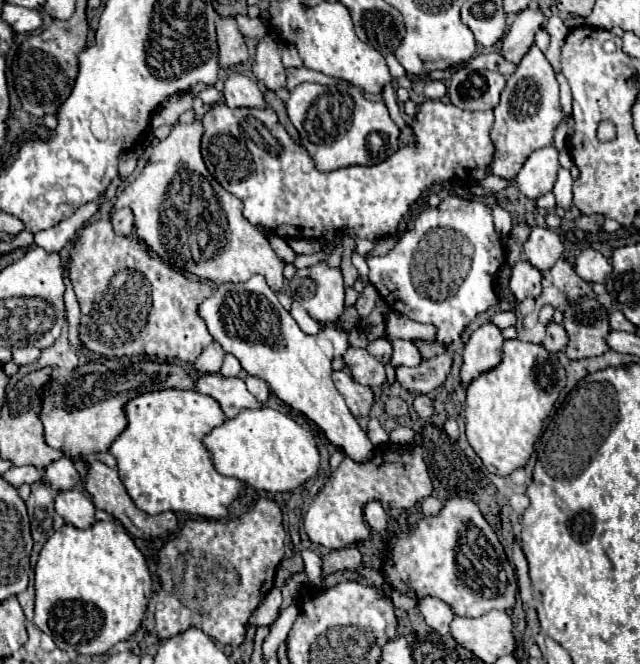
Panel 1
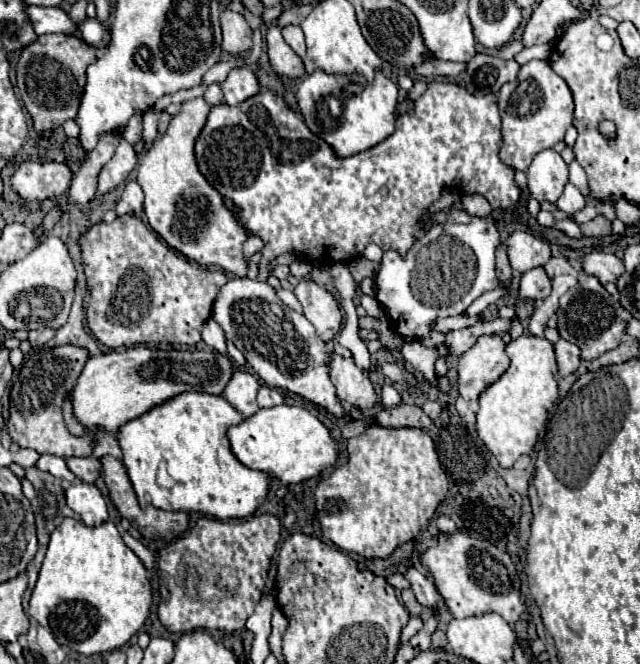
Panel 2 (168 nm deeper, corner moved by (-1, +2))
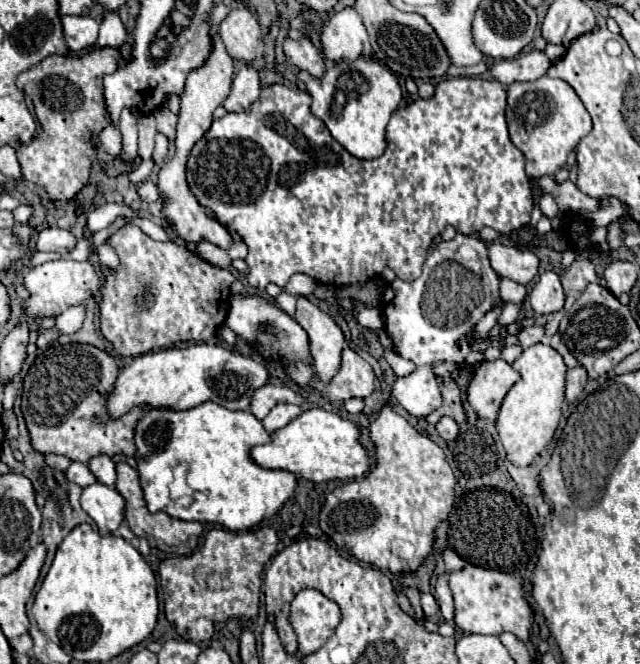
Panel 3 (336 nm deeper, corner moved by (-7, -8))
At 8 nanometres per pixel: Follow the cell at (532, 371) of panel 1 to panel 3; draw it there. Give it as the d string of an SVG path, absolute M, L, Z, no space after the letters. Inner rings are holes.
M535 344L523 350L523 354L513 362L513 368L521 374L519 382L507 392L499 416L497 416L497 432L505 446L507 458L515 466L529 466L535 456L551 442L559 418L561 418L561 404L565 400L565 372L567 366L561 354L547 346Z

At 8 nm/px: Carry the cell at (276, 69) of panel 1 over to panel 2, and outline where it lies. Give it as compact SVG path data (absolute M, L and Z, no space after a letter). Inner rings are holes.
M269 26L267 30L267 54L269 54L269 64L275 74L285 76L285 78L301 78L305 76L303 60L285 44L281 30L277 26Z

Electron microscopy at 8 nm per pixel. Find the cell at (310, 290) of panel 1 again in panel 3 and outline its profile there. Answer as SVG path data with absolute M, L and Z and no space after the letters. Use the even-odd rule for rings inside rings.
M307 296L297 298L297 310L293 318L309 336L309 352L313 358L315 376L321 382L329 382L341 368L341 352L345 346L341 328Z

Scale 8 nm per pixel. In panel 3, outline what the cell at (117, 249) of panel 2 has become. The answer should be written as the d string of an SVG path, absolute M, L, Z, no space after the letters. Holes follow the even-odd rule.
M123 224L109 236L107 242L117 244L121 268L117 272L105 270L105 284L101 290L101 332L113 344L117 354L141 356L159 348L173 346L177 342L209 342L215 336L215 330L225 322L229 312L229 286L235 282L235 276L229 270L205 262L197 254L171 240L155 242L135 224Z

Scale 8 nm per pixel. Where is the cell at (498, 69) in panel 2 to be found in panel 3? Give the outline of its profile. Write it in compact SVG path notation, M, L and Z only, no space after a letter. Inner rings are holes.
M529 50L513 60L499 60L491 74L495 80L499 80L503 86L509 86L511 82L527 82L541 78L547 68L551 66L551 60L543 50Z

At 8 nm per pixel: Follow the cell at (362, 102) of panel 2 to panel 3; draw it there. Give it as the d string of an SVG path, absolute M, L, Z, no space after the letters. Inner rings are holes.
M359 56L353 62L339 62L327 70L323 78L313 78L307 72L301 74L307 90L313 94L311 110L317 118L325 122L331 136L347 148L355 158L379 158L385 150L385 126L393 110L403 102L401 86L397 76L391 74L381 62ZM335 92L337 92L337 110L335 110Z

